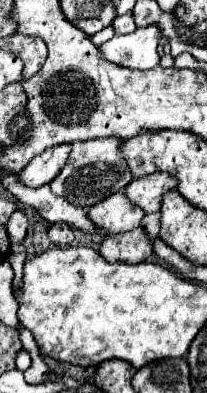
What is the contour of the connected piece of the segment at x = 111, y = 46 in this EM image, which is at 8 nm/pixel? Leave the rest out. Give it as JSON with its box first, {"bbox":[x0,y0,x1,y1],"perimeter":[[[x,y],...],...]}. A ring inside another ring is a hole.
{"bbox":[100,25,162,71],"perimeter":[[[156,25],[136,29],[128,35],[114,35],[108,43],[100,45],[100,51],[110,63],[144,71],[156,67],[160,61],[160,55],[156,51],[160,37],[162,35]]]}

